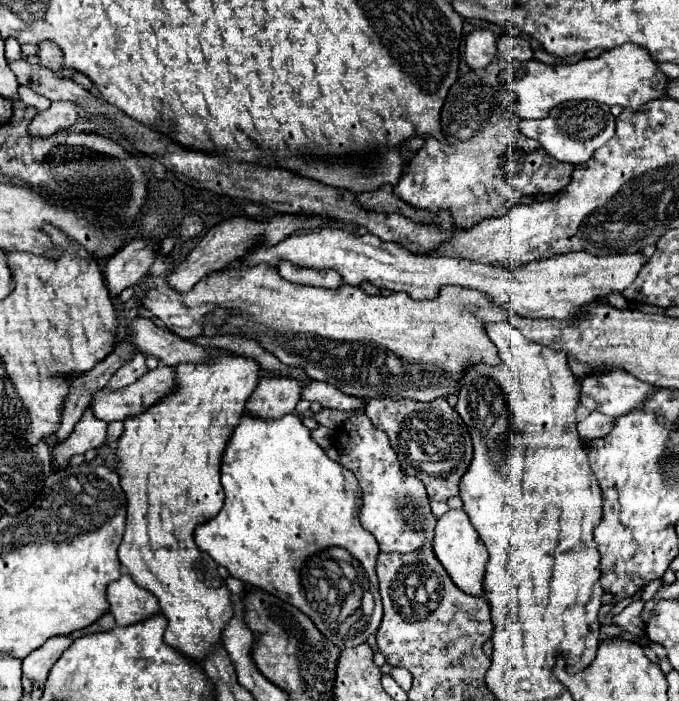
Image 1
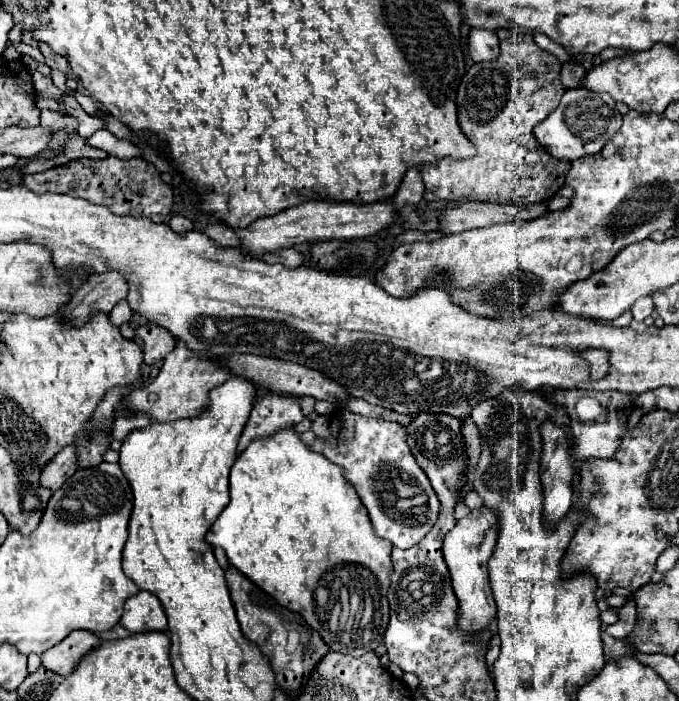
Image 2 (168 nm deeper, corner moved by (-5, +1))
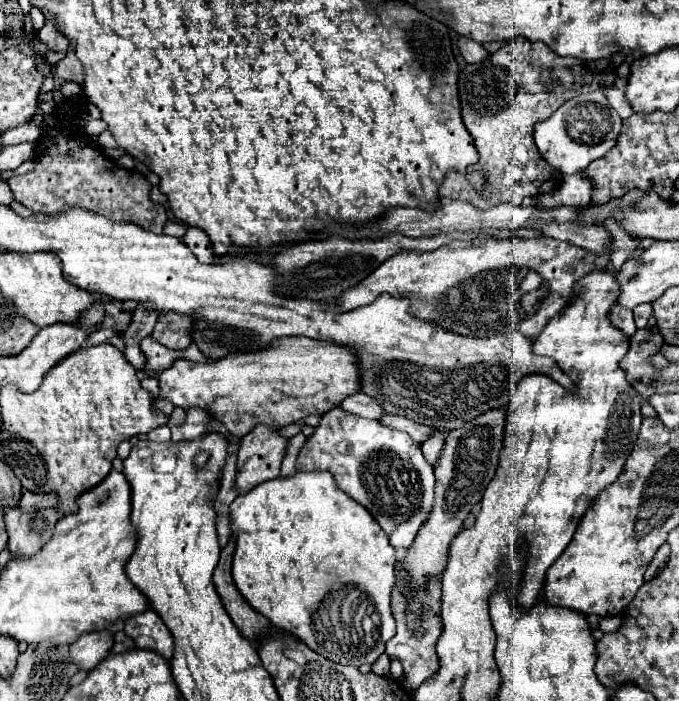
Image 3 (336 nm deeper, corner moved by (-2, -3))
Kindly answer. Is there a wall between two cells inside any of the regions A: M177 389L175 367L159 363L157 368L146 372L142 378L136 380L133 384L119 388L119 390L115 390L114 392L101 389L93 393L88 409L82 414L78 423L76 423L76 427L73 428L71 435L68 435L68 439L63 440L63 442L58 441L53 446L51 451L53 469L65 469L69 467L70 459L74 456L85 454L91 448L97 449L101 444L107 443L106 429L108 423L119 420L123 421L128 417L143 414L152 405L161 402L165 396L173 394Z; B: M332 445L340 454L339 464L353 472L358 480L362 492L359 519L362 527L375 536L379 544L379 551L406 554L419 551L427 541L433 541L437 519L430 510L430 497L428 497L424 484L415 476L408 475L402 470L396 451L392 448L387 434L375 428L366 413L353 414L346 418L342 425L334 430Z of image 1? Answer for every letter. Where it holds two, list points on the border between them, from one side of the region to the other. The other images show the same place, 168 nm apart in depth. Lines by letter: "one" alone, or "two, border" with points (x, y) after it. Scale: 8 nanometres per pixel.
A: two, border (89, 406), (99, 419), (103, 419), (107, 423)
B: one

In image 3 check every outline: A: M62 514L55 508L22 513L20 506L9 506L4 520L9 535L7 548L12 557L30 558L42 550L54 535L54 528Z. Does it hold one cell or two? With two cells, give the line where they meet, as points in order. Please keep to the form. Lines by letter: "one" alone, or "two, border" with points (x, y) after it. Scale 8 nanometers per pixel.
A: one

